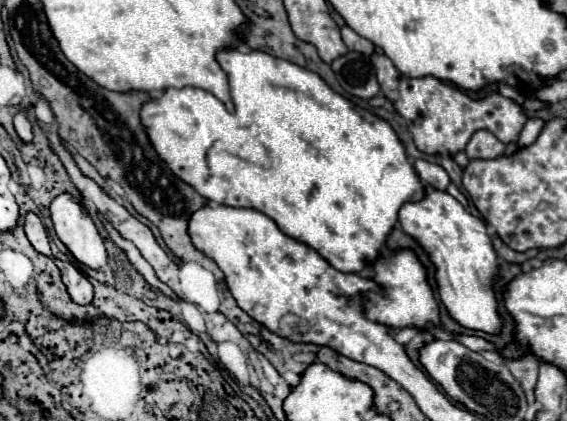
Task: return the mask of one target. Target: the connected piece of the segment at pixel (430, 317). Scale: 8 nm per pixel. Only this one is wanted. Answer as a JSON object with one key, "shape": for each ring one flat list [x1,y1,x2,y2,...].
{"shape":[[399,251,391,255,389,259,381,257,373,265,375,269,375,279,383,293,367,293,365,295,365,315,371,321,383,323,393,329,403,329,403,327,425,327,425,325,439,325,439,307,433,299,433,291,427,283,425,269,417,261,415,253,411,251]]}

